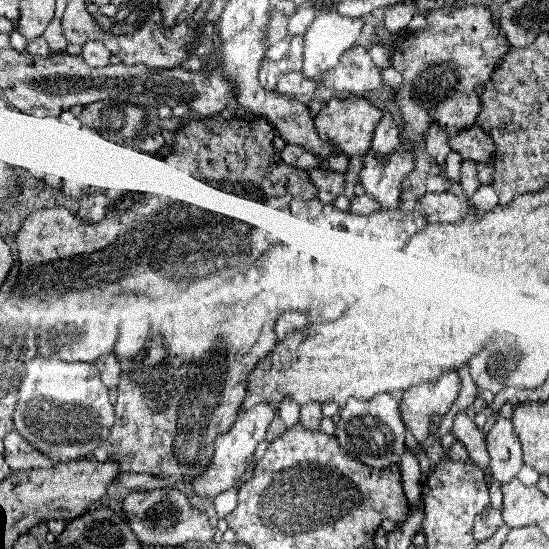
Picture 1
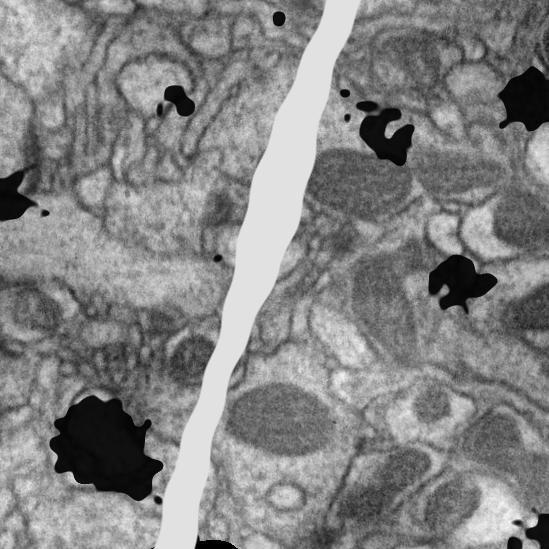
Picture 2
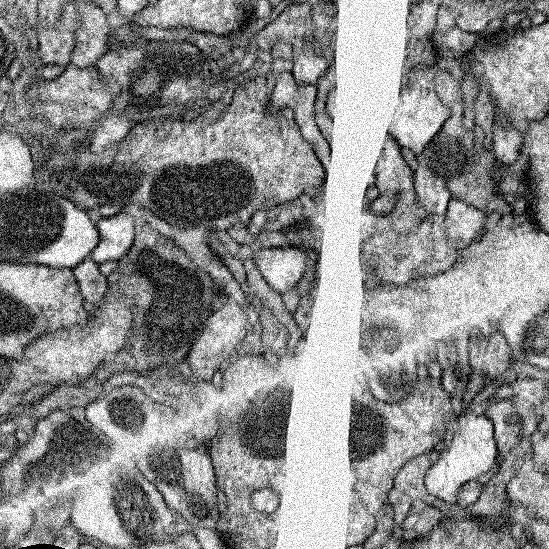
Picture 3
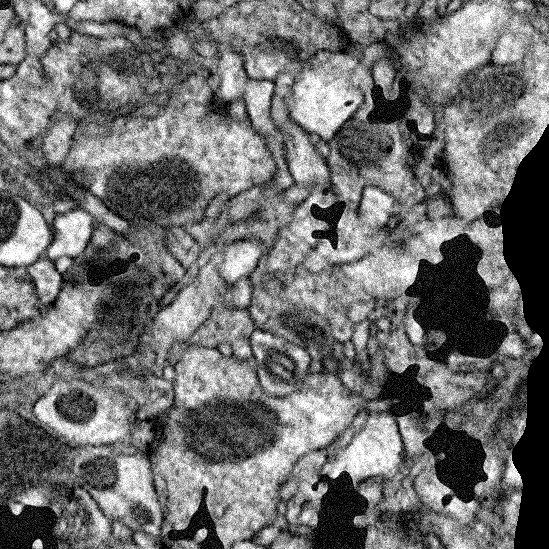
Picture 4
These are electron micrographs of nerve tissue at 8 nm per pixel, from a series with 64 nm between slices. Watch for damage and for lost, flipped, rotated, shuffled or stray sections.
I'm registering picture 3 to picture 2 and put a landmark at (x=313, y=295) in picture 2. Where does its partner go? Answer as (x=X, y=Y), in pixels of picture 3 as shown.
(x=243, y=306)

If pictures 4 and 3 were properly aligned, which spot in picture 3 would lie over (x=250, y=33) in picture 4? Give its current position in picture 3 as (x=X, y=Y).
(x=297, y=39)

